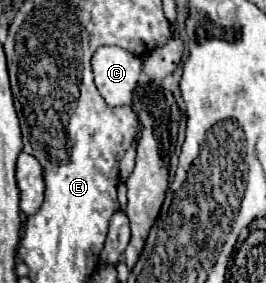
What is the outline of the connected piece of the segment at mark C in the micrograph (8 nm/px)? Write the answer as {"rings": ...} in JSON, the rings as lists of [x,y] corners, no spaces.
{"rings":[[[103,46],[95,52],[91,64],[103,100],[111,108],[131,106],[133,90],[141,74],[141,58],[117,46]]]}

